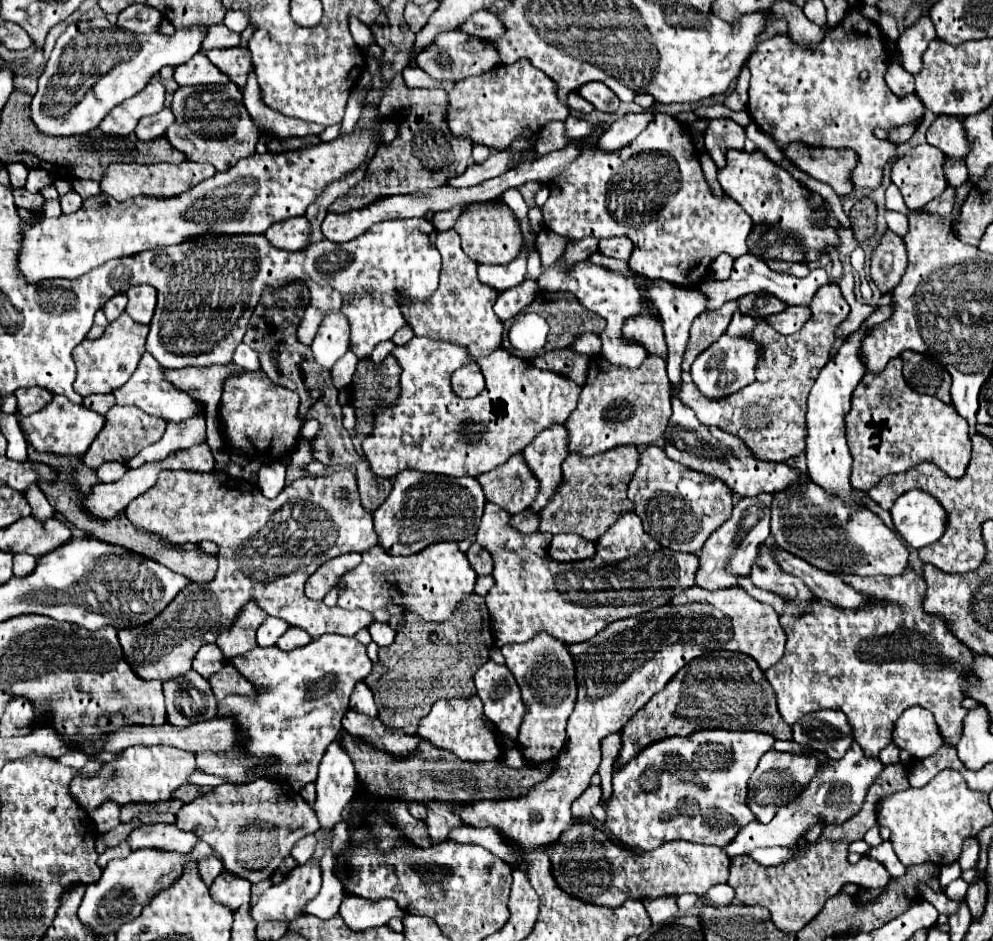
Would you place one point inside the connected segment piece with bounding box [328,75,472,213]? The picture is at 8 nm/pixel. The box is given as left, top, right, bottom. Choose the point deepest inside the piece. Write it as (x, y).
(421, 157)

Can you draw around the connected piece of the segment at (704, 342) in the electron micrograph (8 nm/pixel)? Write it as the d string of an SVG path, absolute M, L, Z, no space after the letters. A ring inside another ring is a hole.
M728 301L726 305L722 305L720 309L712 311L712 313L702 313L694 319L692 327L690 327L690 341L686 347L686 355L684 355L684 363L682 363L682 371L690 371L690 365L694 363L694 359L708 349L728 327L732 313L738 309L736 301Z

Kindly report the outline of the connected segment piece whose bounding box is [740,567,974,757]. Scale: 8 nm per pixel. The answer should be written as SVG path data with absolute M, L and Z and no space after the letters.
M908 567L898 577L884 577L884 575L876 575L876 577L838 575L838 577L842 577L844 583L852 585L860 593L872 595L880 601L876 605L864 605L858 611L842 609L830 603L814 603L812 611L806 617L794 617L794 615L790 617L790 613L786 613L790 611L790 605L786 605L782 597L754 587L750 577L740 579L740 587L746 593L750 593L762 603L772 605L780 613L780 623L786 633L786 651L784 651L784 657L772 669L768 669L766 677L774 687L778 711L782 719L788 725L794 725L802 715L810 711L818 711L826 707L840 709L852 727L854 739L862 745L862 749L868 755L878 757L880 749L892 741L892 727L896 719L908 707L920 705L934 715L942 737L948 743L958 743L962 733L962 721L966 717L966 709L960 707L960 701L964 699L964 689L966 689L966 675L962 671L970 667L974 653L946 629L940 617L934 617L922 611L922 597L926 591L926 583L922 575L916 575Z

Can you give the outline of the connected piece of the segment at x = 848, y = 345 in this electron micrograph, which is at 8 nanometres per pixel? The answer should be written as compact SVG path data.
M858 329L850 335L850 339L846 339L842 343L842 347L838 349L838 353L824 365L824 369L820 371L810 397L808 397L808 413L806 413L806 463L808 463L808 475L814 483L822 485L824 491L834 493L838 497L842 497L846 503L850 505L862 505L862 501L858 501L852 495L852 487L850 487L850 467L852 467L852 457L846 445L846 437L844 437L844 417L850 411L850 397L852 397L852 389L860 383L860 379L864 377L864 365L860 359L860 341L862 337L870 333L870 329Z

